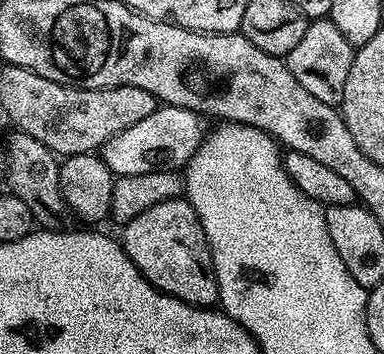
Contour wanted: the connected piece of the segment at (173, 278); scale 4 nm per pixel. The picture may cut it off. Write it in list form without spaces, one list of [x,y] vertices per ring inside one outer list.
[[[189,200],[156,202],[144,214],[136,214],[121,229],[122,249],[144,274],[144,278],[166,296],[175,296],[196,308],[214,308],[218,304],[218,283],[214,263],[200,218]]]

